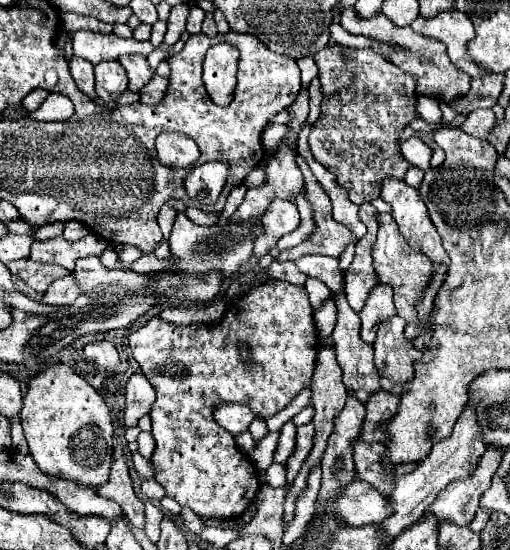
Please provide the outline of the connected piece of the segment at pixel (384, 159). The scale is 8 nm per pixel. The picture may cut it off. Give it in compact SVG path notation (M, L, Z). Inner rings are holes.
M327 44L327 48L315 54L315 62L319 66L319 80L321 80L321 116L315 122L309 134L309 146L313 158L323 164L329 172L335 174L335 182L345 188L351 196L351 202L363 204L371 202L381 194L381 186L387 178L403 180L405 172L413 166L409 164L399 148L399 136L413 120L421 118L415 110L417 106L417 80L403 72L401 68L387 62L381 54L373 50L349 50L343 56L343 46Z

